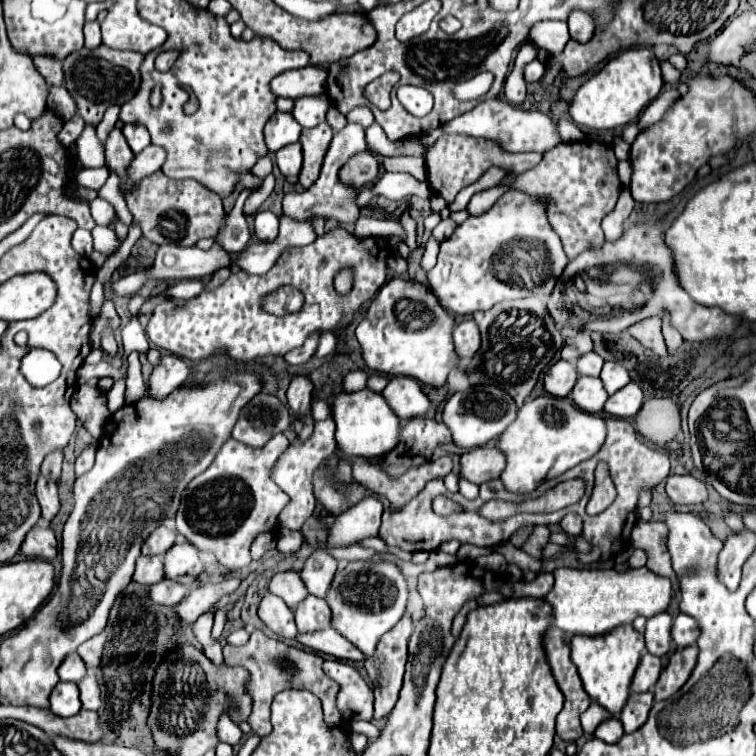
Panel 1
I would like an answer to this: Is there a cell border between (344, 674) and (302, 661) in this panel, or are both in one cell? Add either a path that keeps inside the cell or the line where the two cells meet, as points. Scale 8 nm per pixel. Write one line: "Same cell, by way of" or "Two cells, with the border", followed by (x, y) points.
Two cells, with the border (326, 660), (323, 664), (325, 674), (330, 679), (338, 682), (340, 686), (336, 697), (336, 705), (341, 713), (343, 724)

